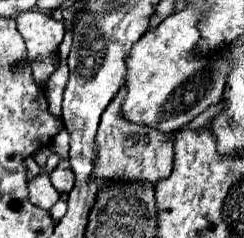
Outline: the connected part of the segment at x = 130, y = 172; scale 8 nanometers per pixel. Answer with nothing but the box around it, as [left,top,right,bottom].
[92,88,174,182]

